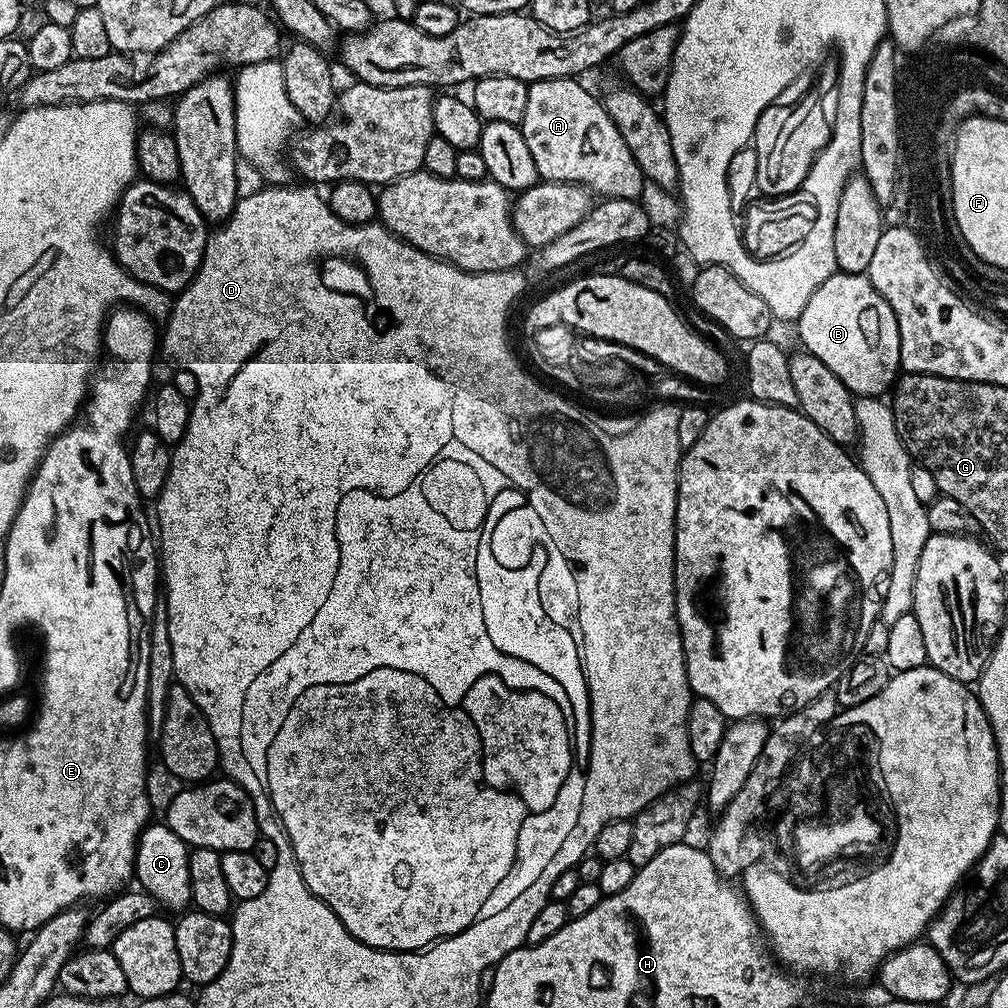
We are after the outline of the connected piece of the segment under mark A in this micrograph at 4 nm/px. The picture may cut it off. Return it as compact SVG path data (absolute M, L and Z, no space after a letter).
M576 78L562 80L534 80L528 84L526 98L526 114L519 124L522 135L526 138L526 147L534 158L534 166L538 170L541 181L557 180L563 184L579 184L589 193L600 198L613 200L639 201L640 191L646 188L646 181L638 162L634 162L634 154L626 150L626 142L622 142L622 134L618 134L618 126L606 114L603 103L596 100L580 85Z

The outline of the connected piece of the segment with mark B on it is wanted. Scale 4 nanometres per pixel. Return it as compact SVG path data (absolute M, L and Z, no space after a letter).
M839 270L833 272L826 282L822 282L822 286L818 286L818 290L814 290L814 294L810 294L810 302L806 302L794 328L800 331L803 351L826 362L826 366L830 366L830 370L834 370L834 374L838 374L840 381L852 391L853 397L883 397L883 392L887 393L901 375L900 335L894 310L890 310L886 298L874 290L867 275Z

